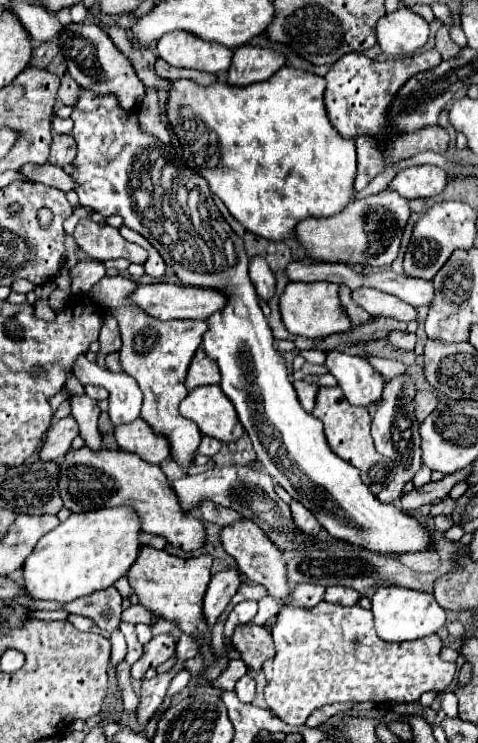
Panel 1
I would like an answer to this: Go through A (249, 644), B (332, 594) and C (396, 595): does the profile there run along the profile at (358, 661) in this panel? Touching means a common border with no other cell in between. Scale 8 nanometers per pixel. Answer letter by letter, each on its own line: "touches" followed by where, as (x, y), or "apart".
A: touches (273, 644)
B: touches (340, 603)
C: touches (394, 641)

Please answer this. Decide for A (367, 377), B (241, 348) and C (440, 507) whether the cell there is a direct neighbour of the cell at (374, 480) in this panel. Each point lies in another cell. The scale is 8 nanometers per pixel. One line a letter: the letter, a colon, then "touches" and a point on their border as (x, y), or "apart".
A: touches (347, 400)
B: touches (341, 457)
C: apart

